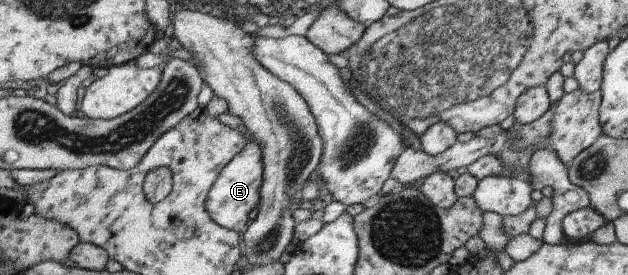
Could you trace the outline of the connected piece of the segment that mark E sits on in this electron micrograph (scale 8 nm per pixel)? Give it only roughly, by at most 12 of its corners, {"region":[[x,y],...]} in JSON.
{"region":[[260,144],[221,172],[207,197],[211,218],[246,232],[262,199]]}

